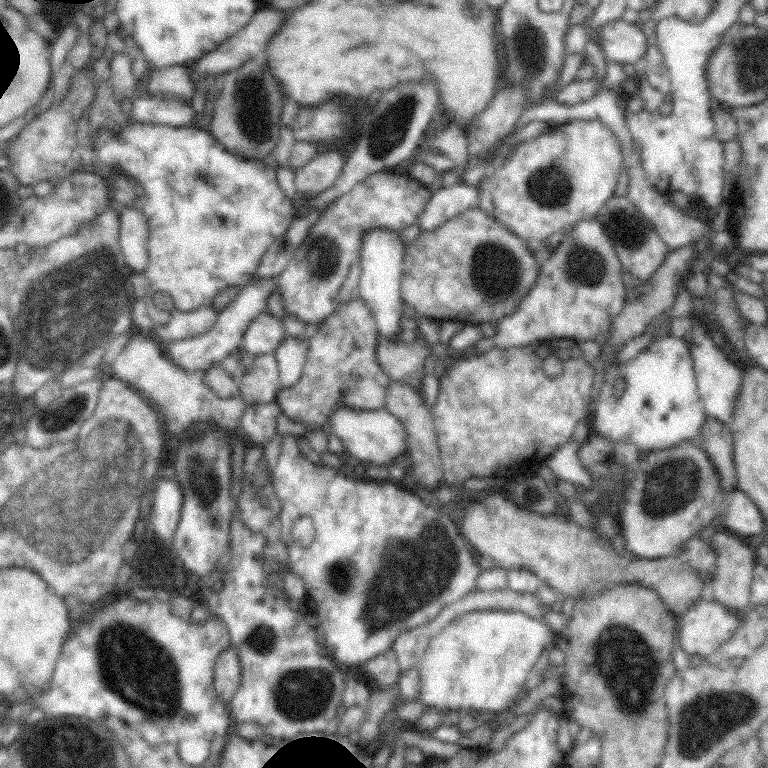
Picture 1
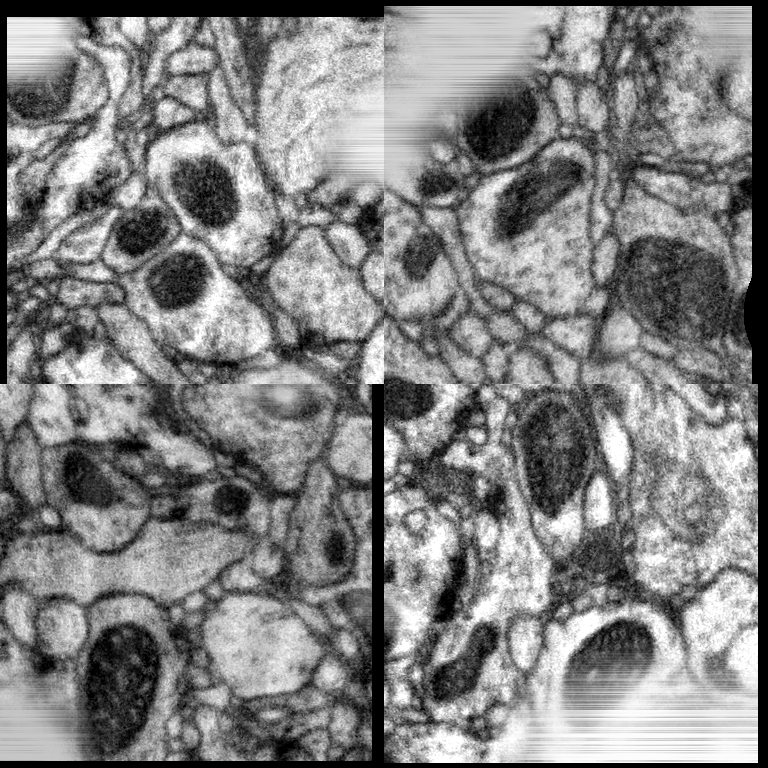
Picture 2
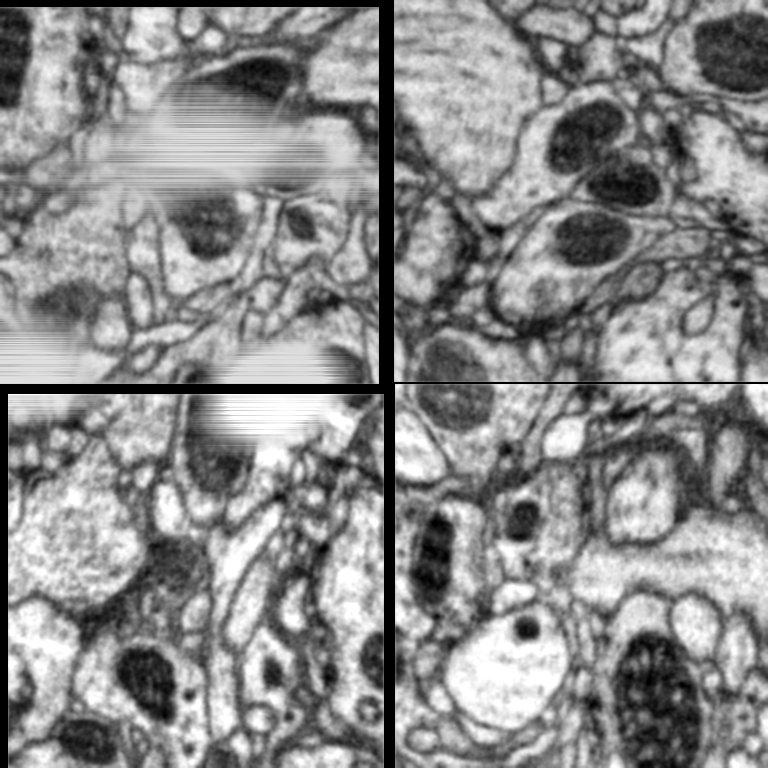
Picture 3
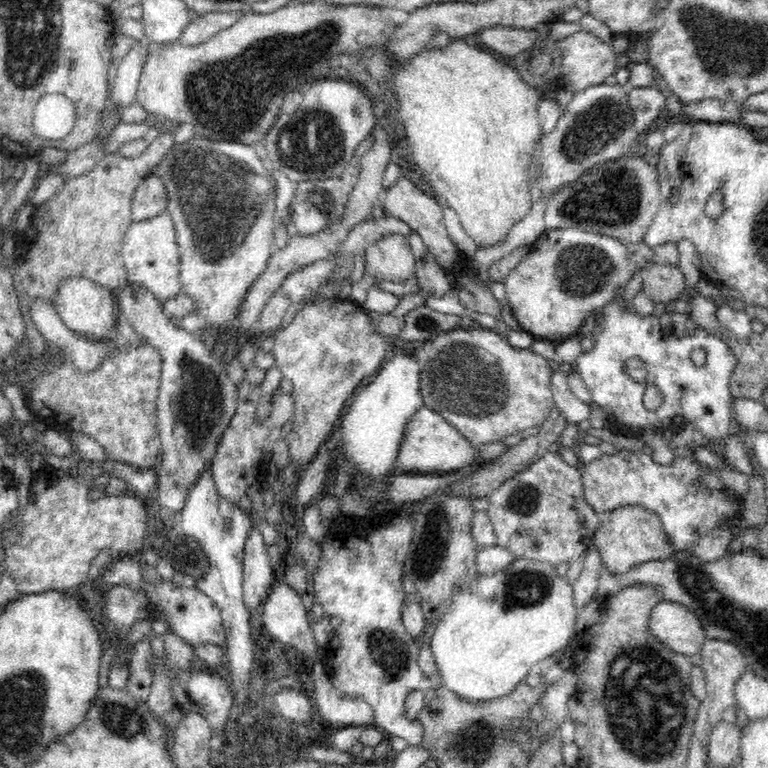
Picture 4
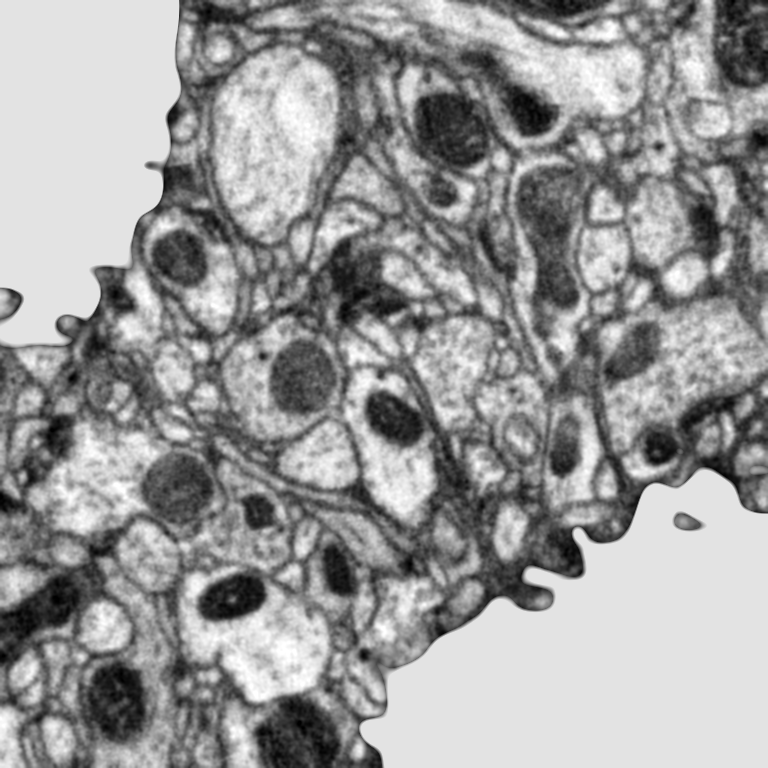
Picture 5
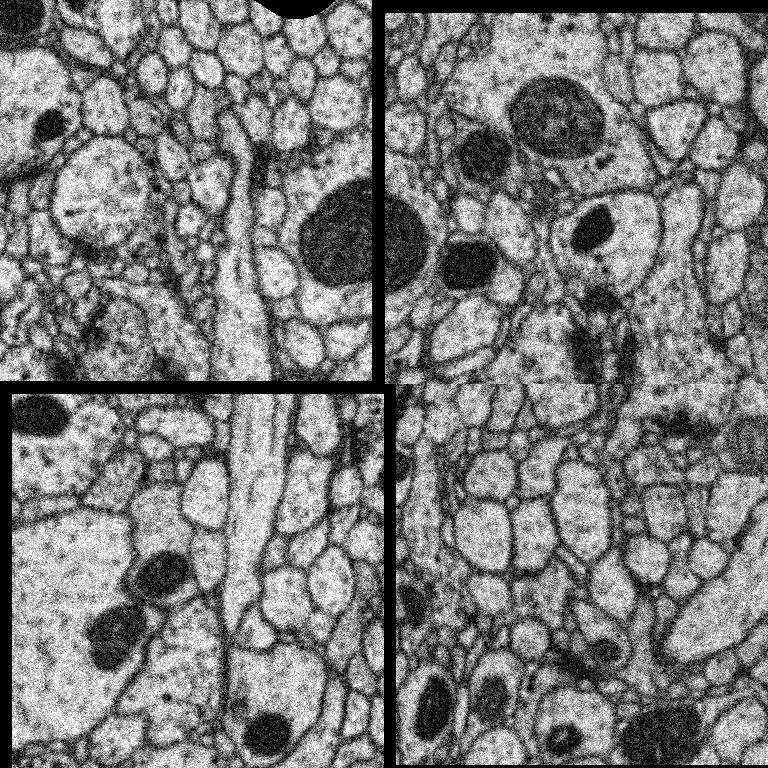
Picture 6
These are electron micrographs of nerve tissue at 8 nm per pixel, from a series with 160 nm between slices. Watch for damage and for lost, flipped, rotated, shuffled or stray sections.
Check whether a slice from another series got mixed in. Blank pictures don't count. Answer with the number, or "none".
6

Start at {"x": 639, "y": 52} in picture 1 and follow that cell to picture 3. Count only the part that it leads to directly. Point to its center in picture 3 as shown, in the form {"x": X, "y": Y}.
{"x": 570, "y": 27}

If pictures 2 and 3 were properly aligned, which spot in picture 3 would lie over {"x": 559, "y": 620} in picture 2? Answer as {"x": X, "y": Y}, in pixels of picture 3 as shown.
{"x": 195, "y": 630}

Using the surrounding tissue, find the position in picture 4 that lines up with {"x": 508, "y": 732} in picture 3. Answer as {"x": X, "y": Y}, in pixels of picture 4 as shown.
{"x": 483, "y": 700}

